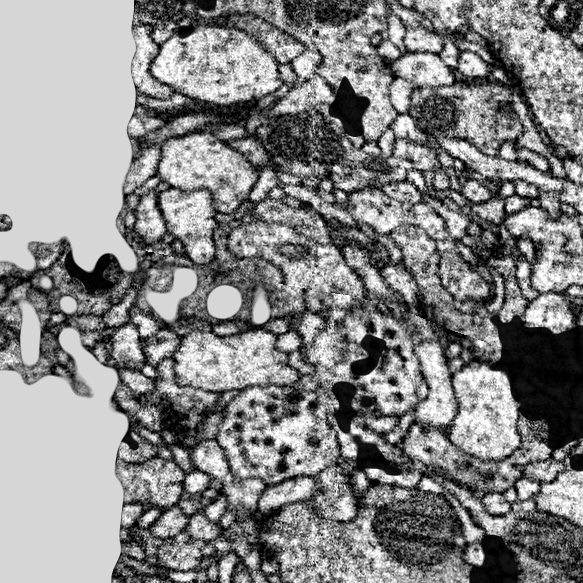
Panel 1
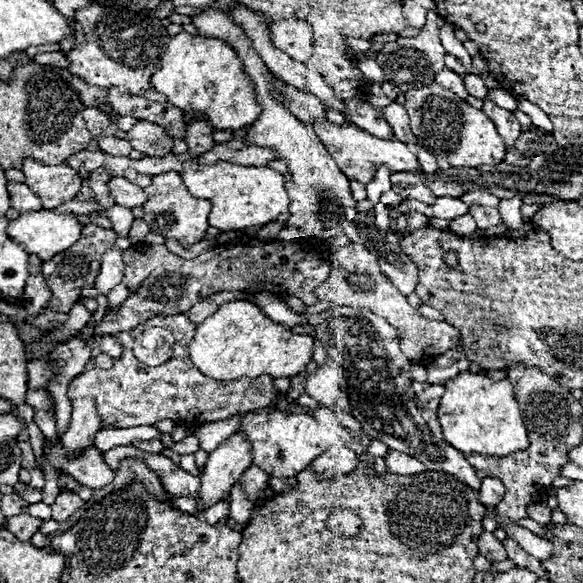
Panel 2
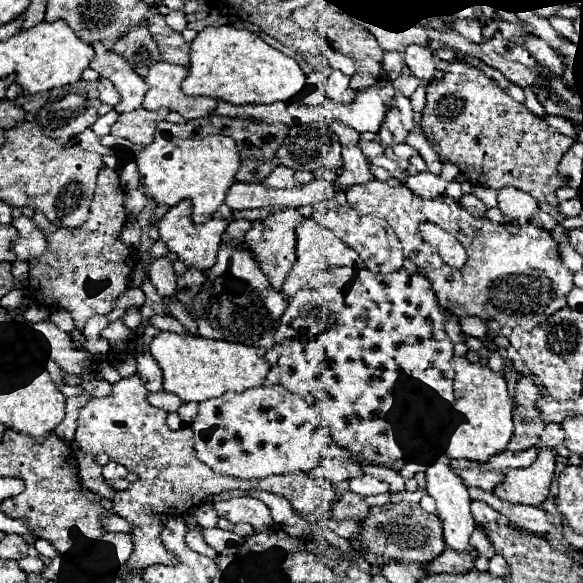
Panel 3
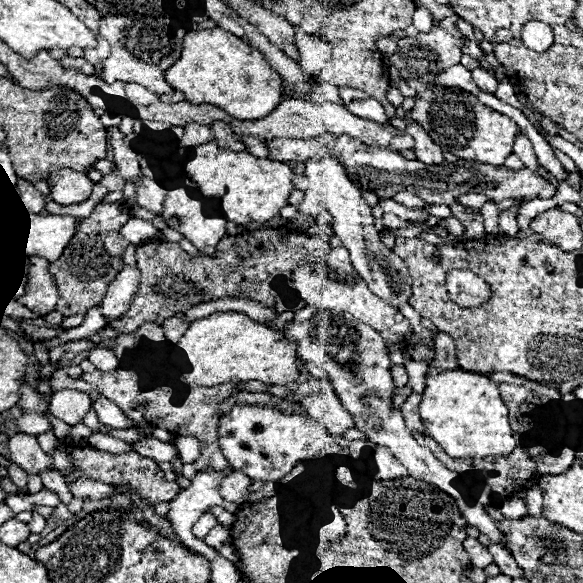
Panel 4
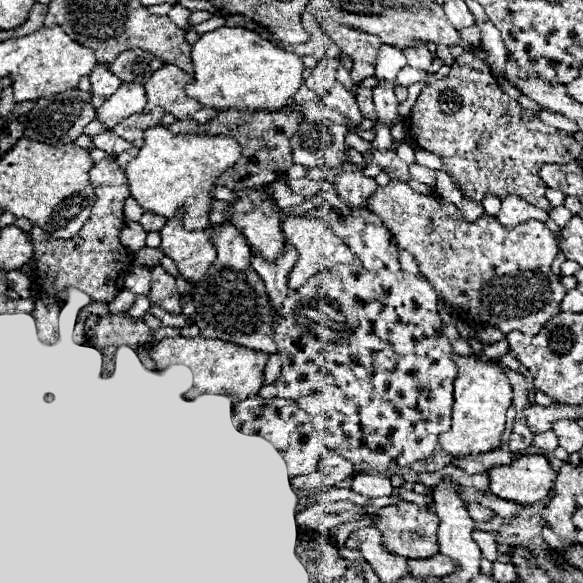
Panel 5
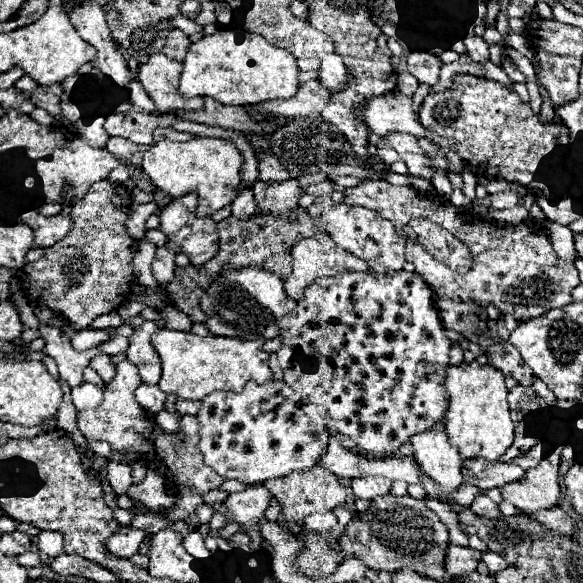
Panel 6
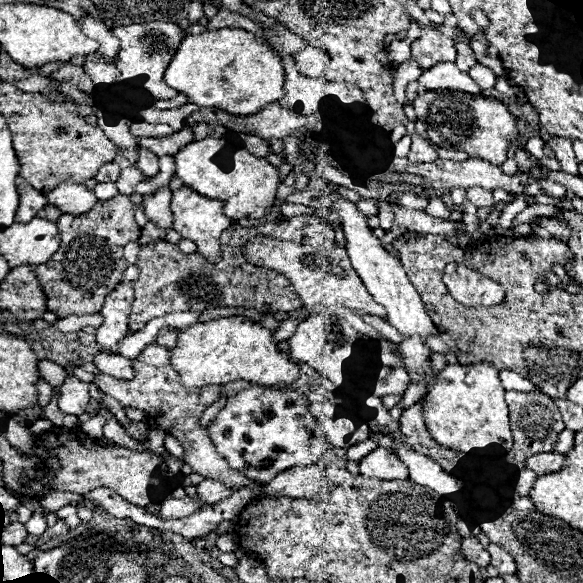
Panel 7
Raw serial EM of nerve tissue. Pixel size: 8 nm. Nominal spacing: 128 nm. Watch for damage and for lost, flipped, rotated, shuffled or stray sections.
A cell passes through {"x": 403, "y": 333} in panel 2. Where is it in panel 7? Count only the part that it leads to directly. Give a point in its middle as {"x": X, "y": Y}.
{"x": 323, "y": 279}

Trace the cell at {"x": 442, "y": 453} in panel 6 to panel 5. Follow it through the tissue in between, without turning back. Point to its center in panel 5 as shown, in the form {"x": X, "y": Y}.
{"x": 456, "y": 530}

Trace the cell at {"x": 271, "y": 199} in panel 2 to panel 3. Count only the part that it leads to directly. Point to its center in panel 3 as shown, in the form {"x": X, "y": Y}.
{"x": 172, "y": 170}

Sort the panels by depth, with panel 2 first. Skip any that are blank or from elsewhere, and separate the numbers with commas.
2, 4, 7, 1, 6, 3, 5

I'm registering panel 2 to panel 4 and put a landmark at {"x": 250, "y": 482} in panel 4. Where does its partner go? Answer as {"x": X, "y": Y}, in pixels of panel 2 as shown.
{"x": 264, "y": 478}

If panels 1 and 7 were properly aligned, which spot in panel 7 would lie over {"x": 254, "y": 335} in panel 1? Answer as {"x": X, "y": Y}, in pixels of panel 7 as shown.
{"x": 243, "y": 332}

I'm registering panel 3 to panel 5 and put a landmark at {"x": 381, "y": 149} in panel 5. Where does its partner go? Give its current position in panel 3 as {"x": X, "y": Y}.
{"x": 381, "y": 149}

